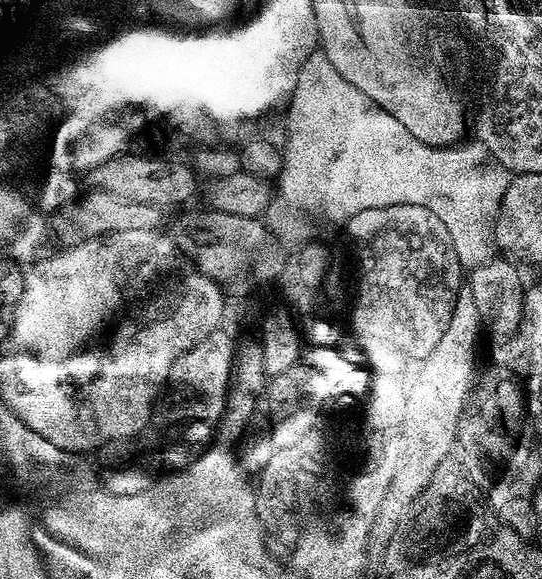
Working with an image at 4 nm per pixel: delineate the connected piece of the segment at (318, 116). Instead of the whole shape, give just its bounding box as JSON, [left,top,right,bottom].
[264,55,512,269]

